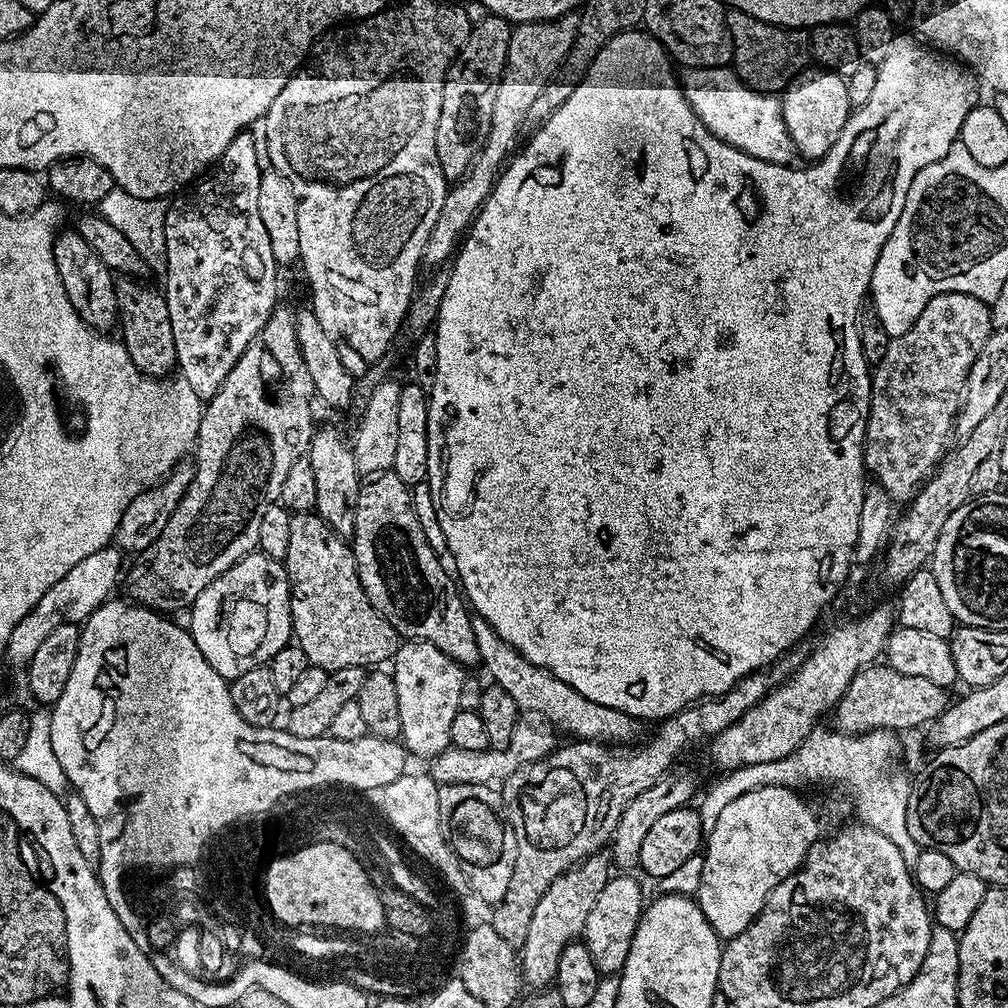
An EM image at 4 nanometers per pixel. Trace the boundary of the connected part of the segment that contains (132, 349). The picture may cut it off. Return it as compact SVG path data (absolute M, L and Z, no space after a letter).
M120 278L116 283L116 315L118 317L118 336L124 349L130 354L134 366L145 376L164 378L168 371L176 368L174 334L170 330L170 316L163 295L136 278Z

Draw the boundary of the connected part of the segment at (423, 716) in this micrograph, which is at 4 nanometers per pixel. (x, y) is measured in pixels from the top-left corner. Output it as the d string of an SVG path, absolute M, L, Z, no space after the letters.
M421 640L401 643L390 664L394 682L398 686L398 711L402 717L400 740L409 753L431 758L442 754L450 746L450 726L454 714L461 712L458 694L462 694L462 682L466 672L449 656L442 654L438 646Z

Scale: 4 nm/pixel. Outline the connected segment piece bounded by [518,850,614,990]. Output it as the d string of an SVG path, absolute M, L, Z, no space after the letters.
M601 850L575 864L570 871L554 878L550 890L542 894L542 899L530 918L530 931L526 934L526 942L518 952L522 980L527 987L529 984L529 989L544 990L555 981L558 958L562 958L562 950L583 937L590 909L594 907L594 902L598 902L598 894L602 894L602 886L606 886L613 872L611 855Z

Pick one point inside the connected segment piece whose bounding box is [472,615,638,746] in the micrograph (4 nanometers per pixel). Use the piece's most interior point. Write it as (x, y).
(534, 689)

